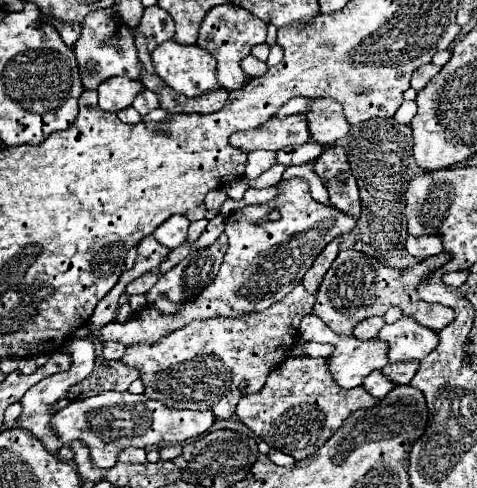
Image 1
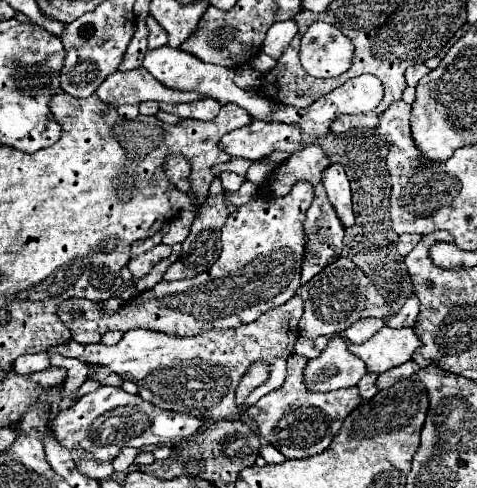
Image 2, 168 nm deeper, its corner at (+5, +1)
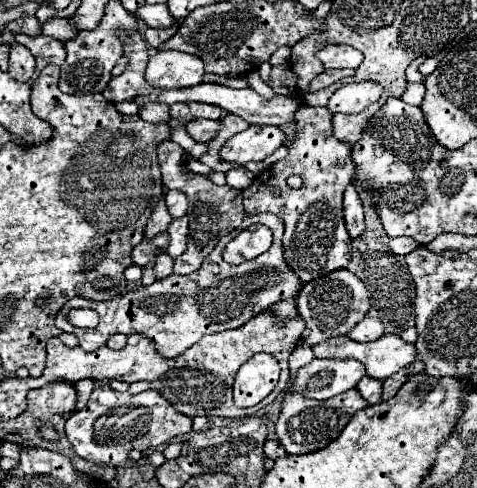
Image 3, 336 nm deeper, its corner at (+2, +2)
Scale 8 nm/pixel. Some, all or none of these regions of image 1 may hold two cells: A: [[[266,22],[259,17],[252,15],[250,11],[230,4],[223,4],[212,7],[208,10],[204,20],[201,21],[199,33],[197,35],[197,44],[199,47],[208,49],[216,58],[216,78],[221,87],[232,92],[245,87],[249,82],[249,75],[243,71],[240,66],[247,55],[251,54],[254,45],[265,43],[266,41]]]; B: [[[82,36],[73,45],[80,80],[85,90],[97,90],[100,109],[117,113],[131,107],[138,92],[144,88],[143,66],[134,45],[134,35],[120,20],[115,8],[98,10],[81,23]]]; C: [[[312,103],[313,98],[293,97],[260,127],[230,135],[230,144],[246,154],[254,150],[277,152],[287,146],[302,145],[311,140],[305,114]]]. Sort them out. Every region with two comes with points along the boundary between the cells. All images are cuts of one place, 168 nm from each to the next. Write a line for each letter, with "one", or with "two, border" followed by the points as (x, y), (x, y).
A: one
B: two, border (142, 82), (116, 75), (104, 80), (97, 89)
C: two, border (305, 113), (296, 112), (282, 117), (274, 116)

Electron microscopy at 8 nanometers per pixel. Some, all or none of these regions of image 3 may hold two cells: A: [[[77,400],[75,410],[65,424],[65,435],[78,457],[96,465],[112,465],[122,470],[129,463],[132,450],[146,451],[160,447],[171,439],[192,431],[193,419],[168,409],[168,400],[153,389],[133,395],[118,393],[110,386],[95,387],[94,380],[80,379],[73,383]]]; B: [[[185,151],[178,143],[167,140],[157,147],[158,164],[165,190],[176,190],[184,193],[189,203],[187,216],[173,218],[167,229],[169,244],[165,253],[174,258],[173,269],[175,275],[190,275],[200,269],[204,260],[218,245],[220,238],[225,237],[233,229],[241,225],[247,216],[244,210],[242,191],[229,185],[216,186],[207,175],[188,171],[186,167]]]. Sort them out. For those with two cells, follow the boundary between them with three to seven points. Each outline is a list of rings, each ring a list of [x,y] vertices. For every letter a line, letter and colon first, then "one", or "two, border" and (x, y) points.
A: two, border (95, 387), (87, 398), (85, 405), (75, 410)
B: two, border (187, 215), (188, 235), (186, 237), (186, 245), (179, 255), (174, 258)

